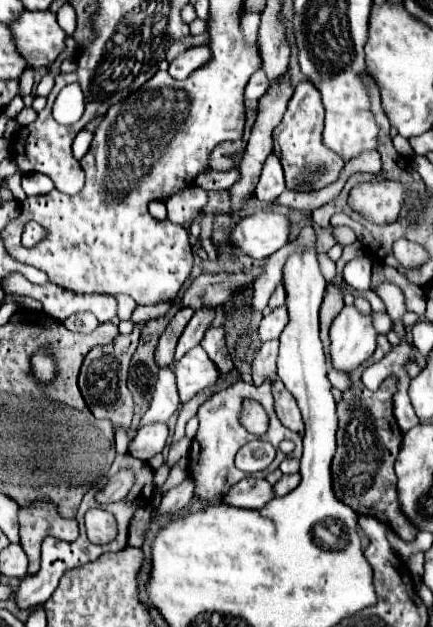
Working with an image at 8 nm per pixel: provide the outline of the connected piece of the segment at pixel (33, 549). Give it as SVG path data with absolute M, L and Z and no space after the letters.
M35 500L33 504L19 510L19 536L21 546L29 558L29 574L39 572L41 542L47 536L73 542L79 536L75 520L59 516L57 506L51 500Z

